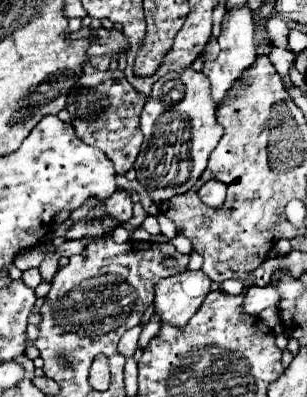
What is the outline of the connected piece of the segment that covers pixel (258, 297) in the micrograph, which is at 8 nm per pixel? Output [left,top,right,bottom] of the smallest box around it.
[243,286,279,314]

